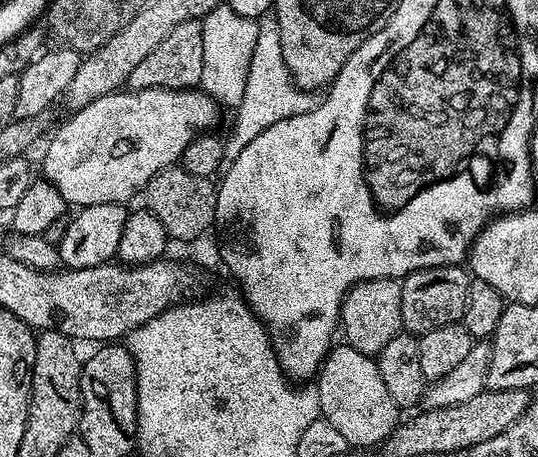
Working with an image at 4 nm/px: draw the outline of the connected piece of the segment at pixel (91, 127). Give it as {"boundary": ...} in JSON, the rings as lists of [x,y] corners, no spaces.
{"boundary":[[[145,88],[144,90],[120,89],[114,94],[106,94],[85,108],[74,111],[68,122],[59,126],[59,131],[51,138],[47,151],[43,154],[42,177],[61,192],[68,207],[79,208],[84,204],[130,203],[130,198],[138,195],[167,166],[182,159],[189,140],[199,134],[216,129],[221,106],[202,89],[166,90],[165,88]]]}

